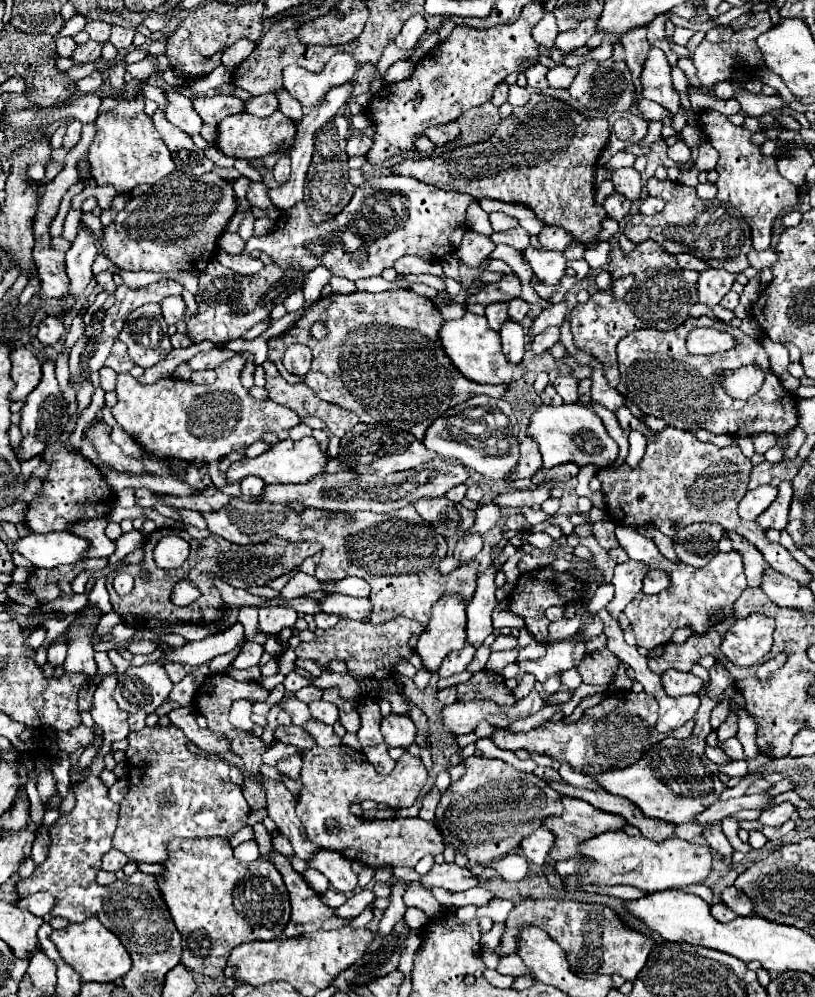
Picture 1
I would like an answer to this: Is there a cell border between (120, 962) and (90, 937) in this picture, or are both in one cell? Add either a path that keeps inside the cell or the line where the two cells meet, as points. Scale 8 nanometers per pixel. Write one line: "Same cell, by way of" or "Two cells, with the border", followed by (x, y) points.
Same cell, by way of (103, 950)

